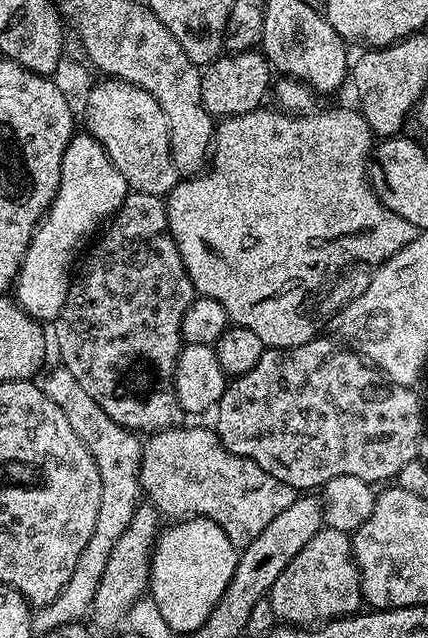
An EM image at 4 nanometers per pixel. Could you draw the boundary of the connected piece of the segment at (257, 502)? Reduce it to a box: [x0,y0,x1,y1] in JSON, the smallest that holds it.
[138,425,296,547]

